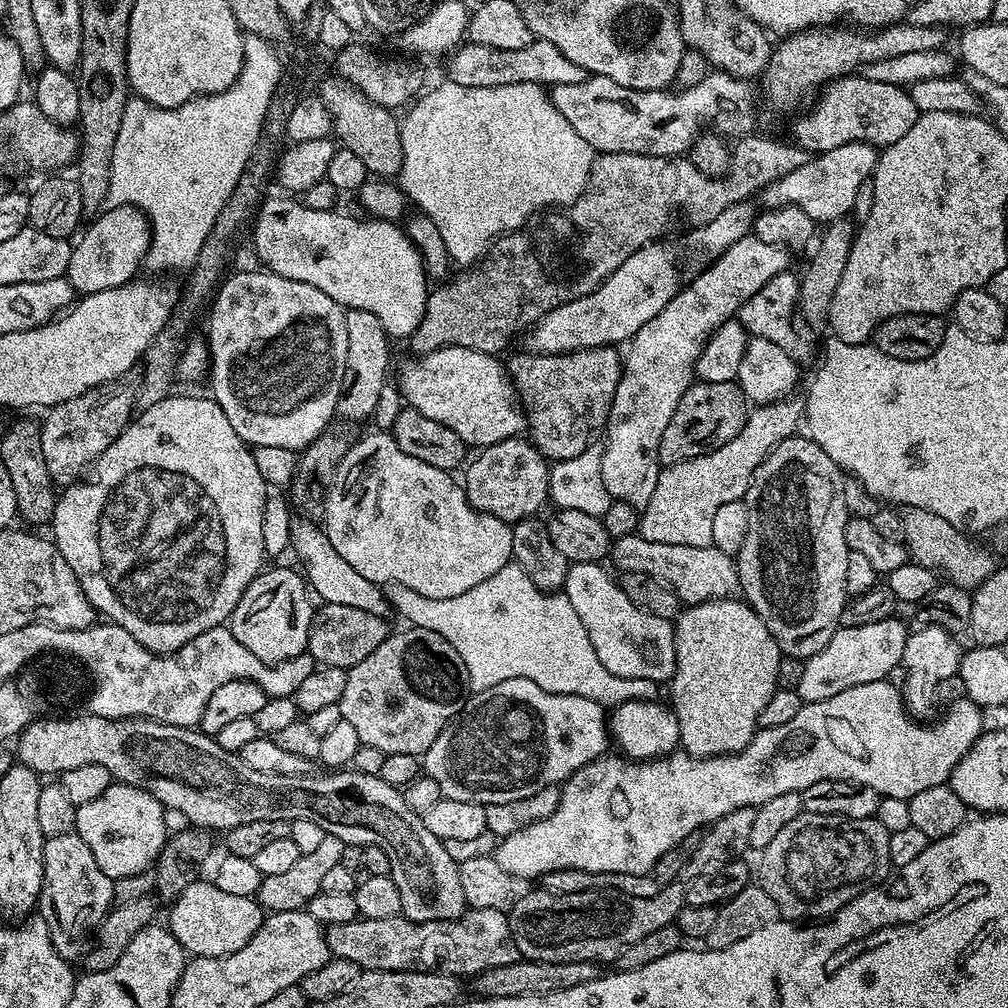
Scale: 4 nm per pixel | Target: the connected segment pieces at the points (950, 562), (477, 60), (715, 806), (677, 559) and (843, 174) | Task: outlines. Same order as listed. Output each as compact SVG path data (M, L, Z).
M904 508L900 517L904 531L902 543L908 549L909 557L923 568L931 568L940 574L952 572L951 583L967 590L975 588L996 572L997 557L987 547L979 548L974 541L967 540L960 528L950 526L944 518L921 508Z
M533 39L532 43L518 50L498 50L494 46L464 42L448 58L448 65L444 68L445 74L448 75L445 76L447 83L458 86L506 86L507 84L555 86L580 82L586 75L584 68L570 62L570 58L566 58L566 54L558 50L558 46L537 39Z
M887 679L875 680L874 682L862 682L858 686L850 686L846 690L842 690L838 694L834 694L825 700L813 700L811 702L801 703L798 714L794 714L794 718L790 718L790 722L786 722L782 726L774 726L773 728L760 728L753 735L752 740L746 747L740 749L739 752L733 752L726 756L709 756L707 758L697 758L688 755L683 750L677 750L667 756L659 758L649 758L646 760L638 760L635 758L625 758L623 755L605 754L599 760L589 760L578 769L573 775L564 781L560 788L560 801L554 810L554 814L550 814L545 820L539 820L533 824L527 824L522 830L518 830L514 834L503 837L495 845L494 859L498 862L498 866L502 866L502 870L506 870L510 875L517 878L525 878L524 876L543 877L547 872L554 872L558 868L573 868L574 870L586 870L587 872L613 872L614 874L638 874L639 876L651 873L655 869L656 862L662 854L669 852L671 848L680 848L683 845L683 840L697 830L703 829L709 824L713 824L718 818L722 818L726 814L730 814L739 808L751 808L765 804L770 798L778 798L778 794L786 794L787 792L800 792L806 786L810 786L814 782L822 782L823 780L847 780L853 785L862 786L865 784L865 789L879 793L881 797L893 796L894 798L902 798L907 800L909 796L914 795L918 790L926 790L930 786L947 781L952 767L956 765L956 761L968 751L968 747L982 735L980 726L981 709L973 704L967 698L959 699L951 705L947 710L948 717L941 724L936 724L933 728L930 726L921 726L917 721L911 719L905 711L904 702L901 699L901 689L895 684L888 684Z
M631 534L615 537L610 548L610 560L617 564L621 573L638 571L655 577L673 590L676 599L684 606L727 600L740 592L735 559L721 548L678 546L670 542L654 542L644 534Z
M847 144L831 148L829 152L813 155L793 172L765 186L762 197L769 209L785 206L798 208L812 222L839 220L855 209L858 190L869 183L877 159L877 149L871 144Z

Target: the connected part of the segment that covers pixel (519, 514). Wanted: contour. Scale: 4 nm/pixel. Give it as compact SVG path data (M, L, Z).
M520 439L499 440L479 449L472 465L470 460L463 469L462 487L469 504L479 512L507 522L535 517L535 512L549 499L549 461L545 460L535 444Z

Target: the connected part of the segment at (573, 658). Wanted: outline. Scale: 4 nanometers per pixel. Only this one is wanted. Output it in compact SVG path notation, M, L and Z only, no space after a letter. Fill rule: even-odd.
M509 562L502 570L498 570L498 574L486 578L486 582L478 582L478 586L466 590L466 594L458 594L454 598L439 600L420 596L416 592L396 590L390 596L391 607L396 612L400 611L408 619L409 625L437 632L442 639L451 642L452 651L466 673L467 687L469 684L472 692L486 690L506 678L526 678L547 692L589 696L601 702L657 699L658 694L652 689L655 687L646 686L643 680L623 680L602 666L586 634L586 626L582 626L574 606L570 606L563 595L556 594L552 600L544 600L547 591L543 591L540 596L516 596L516 569L519 566Z

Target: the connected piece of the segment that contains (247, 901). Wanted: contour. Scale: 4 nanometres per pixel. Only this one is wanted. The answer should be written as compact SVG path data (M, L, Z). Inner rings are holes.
M193 879L176 900L171 901L172 913L166 927L184 947L185 953L197 956L225 956L242 950L264 924L266 912L259 901L242 894L226 894L215 882Z

